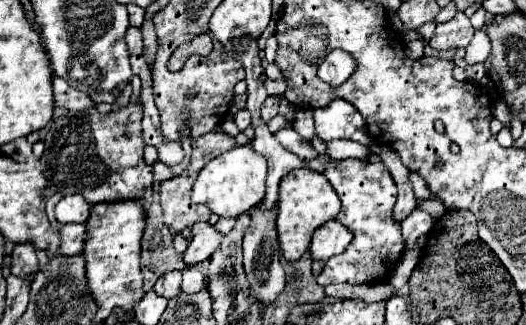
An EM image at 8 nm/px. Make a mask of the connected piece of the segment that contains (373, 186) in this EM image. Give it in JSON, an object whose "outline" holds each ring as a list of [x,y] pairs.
{"outline":[[[336,160],[326,166],[326,178],[334,186],[342,200],[342,210],[336,220],[342,222],[352,234],[352,244],[338,256],[330,258],[316,278],[320,286],[328,284],[372,284],[388,280],[400,260],[402,238],[400,224],[392,220],[392,208],[396,202],[396,184],[384,164],[372,164],[368,160]]]}

